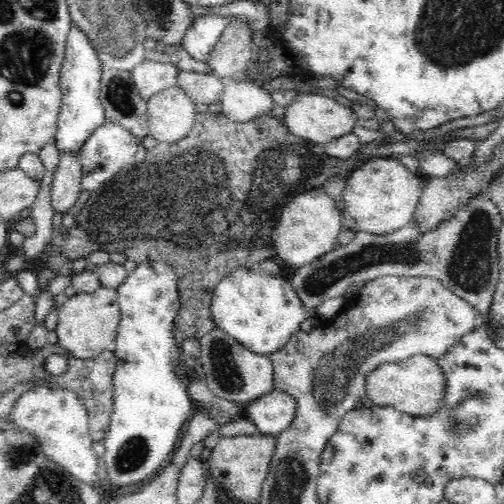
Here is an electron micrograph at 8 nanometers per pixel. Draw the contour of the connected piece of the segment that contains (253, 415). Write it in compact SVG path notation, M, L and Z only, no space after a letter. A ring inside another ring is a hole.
M274 390L254 402L245 404L245 419L254 422L262 435L274 435L288 430L296 418L296 399Z

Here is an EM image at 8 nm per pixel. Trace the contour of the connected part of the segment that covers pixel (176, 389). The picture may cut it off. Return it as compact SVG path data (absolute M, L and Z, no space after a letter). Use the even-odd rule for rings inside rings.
M162 261L137 263L118 286L117 297L121 319L113 347L118 360L113 378L116 392L102 464L107 468L105 482L119 487L146 480L168 462L195 405L176 368L181 347L174 341L172 328L180 301L172 266Z

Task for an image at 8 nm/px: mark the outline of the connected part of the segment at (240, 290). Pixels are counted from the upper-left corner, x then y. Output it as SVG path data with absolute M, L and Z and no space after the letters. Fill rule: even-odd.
M240 268L218 282L212 296L210 313L215 326L236 338L252 353L261 355L271 355L280 350L312 316L287 276L282 274L275 278L248 268Z

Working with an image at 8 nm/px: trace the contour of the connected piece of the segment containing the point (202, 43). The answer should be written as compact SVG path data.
M220 14L194 16L180 47L186 49L194 59L206 62L211 55L211 50L220 40L222 33L228 29L232 20L232 17Z

